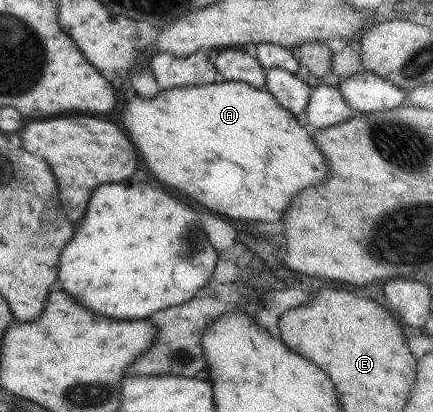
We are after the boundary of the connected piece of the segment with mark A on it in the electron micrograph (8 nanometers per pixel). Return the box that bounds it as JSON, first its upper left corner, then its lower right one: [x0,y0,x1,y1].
[121,81,327,222]

